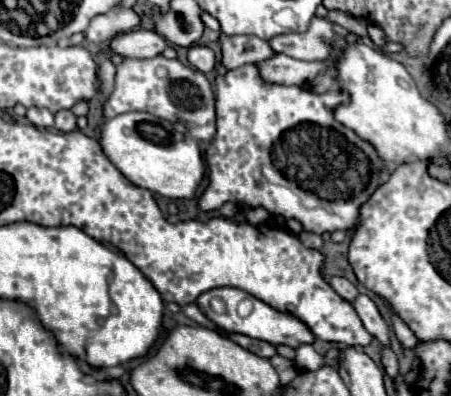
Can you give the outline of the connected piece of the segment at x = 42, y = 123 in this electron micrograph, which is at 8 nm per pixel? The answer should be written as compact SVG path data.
M38 106L28 108L26 120L28 120L30 124L34 124L36 128L52 128L52 126L54 126L54 114L52 114L50 110L38 108Z

